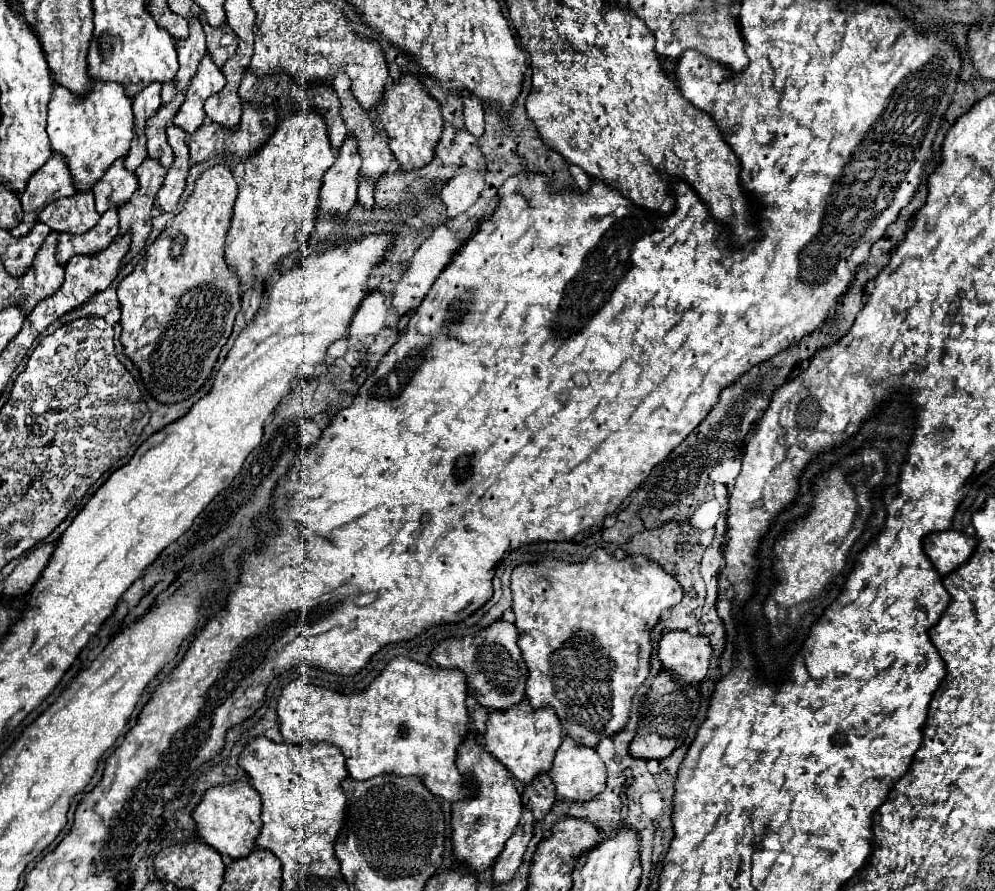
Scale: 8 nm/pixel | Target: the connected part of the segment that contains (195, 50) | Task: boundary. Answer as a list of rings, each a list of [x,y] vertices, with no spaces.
[[[190,17],[188,19],[188,37],[182,39],[176,45],[178,51],[178,61],[180,61],[180,69],[176,73],[176,77],[172,81],[166,81],[162,87],[162,103],[172,101],[172,97],[176,95],[176,91],[184,91],[190,85],[190,79],[196,73],[196,67],[200,63],[200,57],[204,57],[206,53],[206,41],[204,41],[204,31],[202,25],[198,21],[198,17]]]

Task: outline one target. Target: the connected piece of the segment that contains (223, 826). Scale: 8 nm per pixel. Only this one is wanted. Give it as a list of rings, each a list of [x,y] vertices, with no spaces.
[[[234,781],[206,789],[192,813],[192,819],[196,821],[198,833],[204,843],[214,847],[218,853],[226,853],[232,859],[238,859],[254,849],[254,839],[260,831],[260,807],[260,795],[252,785]]]

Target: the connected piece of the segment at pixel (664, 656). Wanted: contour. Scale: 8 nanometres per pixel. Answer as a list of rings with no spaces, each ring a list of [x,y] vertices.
[[[664,631],[658,643],[658,659],[682,685],[698,683],[706,677],[710,653],[708,637],[690,635],[688,631]]]

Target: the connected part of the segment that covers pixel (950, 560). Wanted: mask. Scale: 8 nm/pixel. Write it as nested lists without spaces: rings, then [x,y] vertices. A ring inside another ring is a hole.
[[[948,529],[948,531],[938,531],[938,533],[926,535],[922,549],[930,557],[930,561],[938,569],[938,573],[946,575],[952,569],[958,569],[960,565],[964,565],[968,561],[968,557],[976,549],[976,539]]]

